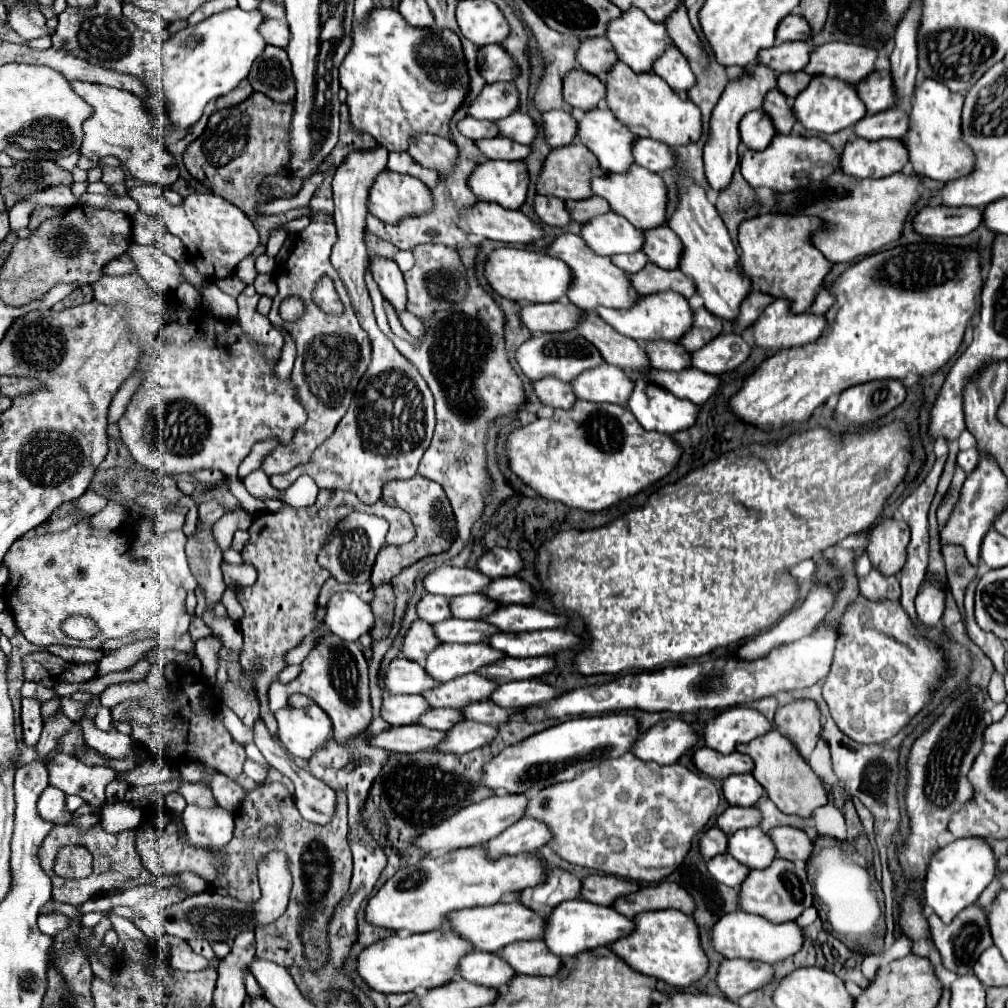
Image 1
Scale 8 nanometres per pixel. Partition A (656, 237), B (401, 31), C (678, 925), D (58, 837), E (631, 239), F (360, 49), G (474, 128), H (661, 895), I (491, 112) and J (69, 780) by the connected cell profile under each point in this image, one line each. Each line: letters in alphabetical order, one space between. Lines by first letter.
A
B F
C
D
E
G
H
I
J

